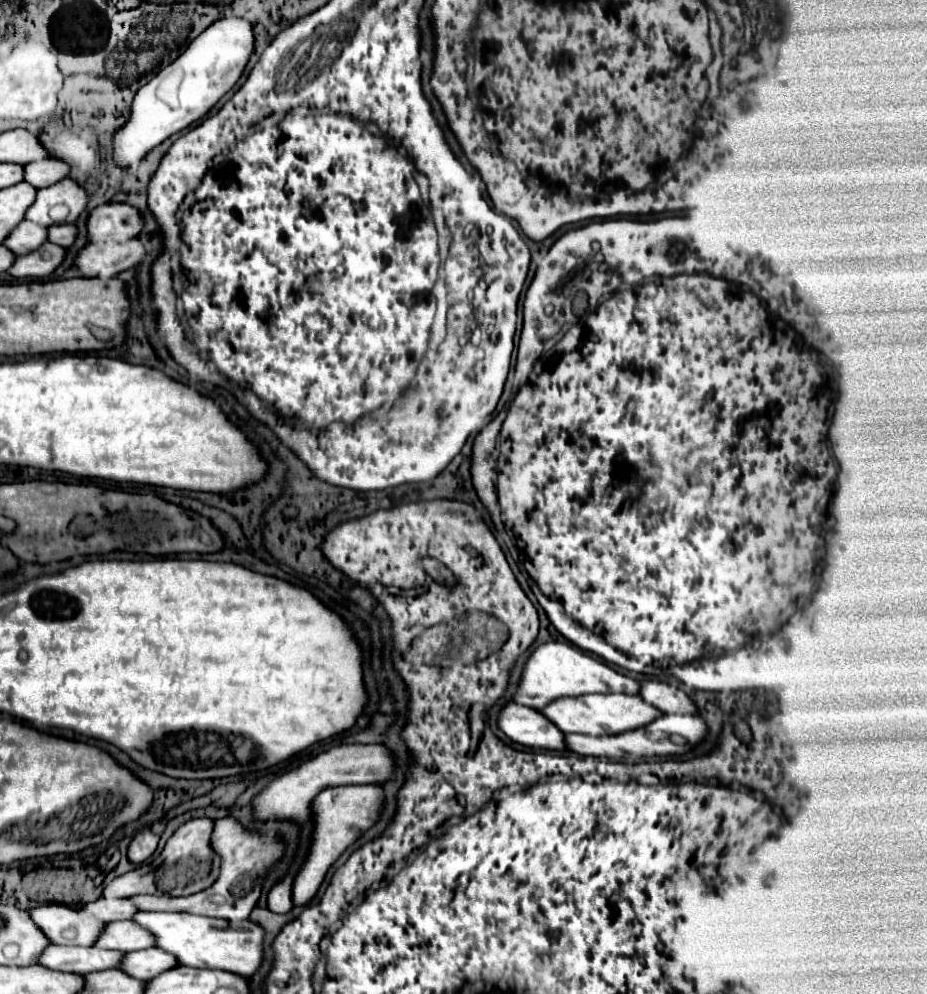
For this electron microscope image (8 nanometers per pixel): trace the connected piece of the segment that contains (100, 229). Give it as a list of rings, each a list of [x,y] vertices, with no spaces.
[[[101,204],[91,210],[85,226],[89,242],[123,242],[141,232],[141,218],[127,204]]]

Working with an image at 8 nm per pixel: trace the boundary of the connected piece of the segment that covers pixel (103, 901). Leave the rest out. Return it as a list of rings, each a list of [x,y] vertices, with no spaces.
[[[99,898],[95,902],[89,902],[83,906],[83,910],[91,916],[95,916],[101,922],[113,922],[113,920],[129,920],[137,908],[125,898],[125,900],[113,900],[113,898]]]

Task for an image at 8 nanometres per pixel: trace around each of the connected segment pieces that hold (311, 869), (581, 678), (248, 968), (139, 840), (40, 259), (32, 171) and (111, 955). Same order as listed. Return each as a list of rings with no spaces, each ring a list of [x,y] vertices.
[[[375,784],[335,786],[335,788],[323,790],[321,794],[317,794],[311,800],[311,816],[313,816],[315,830],[313,830],[309,854],[293,880],[293,902],[295,904],[305,906],[311,902],[311,898],[317,894],[329,866],[339,858],[339,854],[349,844],[353,844],[373,824],[375,814],[381,806],[381,800],[383,800],[383,790]]]
[[[543,642],[537,646],[521,672],[521,680],[515,692],[515,702],[521,706],[529,706],[539,710],[541,706],[553,702],[553,698],[573,696],[573,694],[589,694],[589,692],[625,692],[637,694],[637,682],[615,672],[605,662],[583,654],[577,646],[567,642]]]
[[[137,912],[133,916],[133,922],[153,934],[155,946],[173,954],[181,966],[227,970],[249,978],[261,964],[263,928],[251,920],[233,924],[227,920],[193,916],[185,912]]]
[[[143,830],[141,834],[137,834],[137,836],[131,840],[131,844],[129,844],[129,848],[127,848],[129,860],[131,860],[133,864],[141,864],[143,860],[147,860],[147,858],[155,852],[157,842],[159,842],[159,836],[157,836],[157,834],[153,834],[151,830]]]
[[[45,242],[37,250],[25,256],[17,256],[11,268],[7,270],[7,274],[13,278],[27,278],[27,276],[43,278],[49,276],[61,264],[63,256],[65,250],[61,246],[53,246],[51,242]]]
[[[47,158],[25,164],[23,174],[25,174],[23,180],[33,188],[45,188],[65,178],[65,174],[69,174],[69,166],[65,166],[65,162],[57,162],[55,158]]]
[[[47,946],[39,954],[39,966],[49,970],[87,974],[93,970],[117,968],[121,962],[121,952],[97,950],[97,948],[75,948],[75,946]]]

